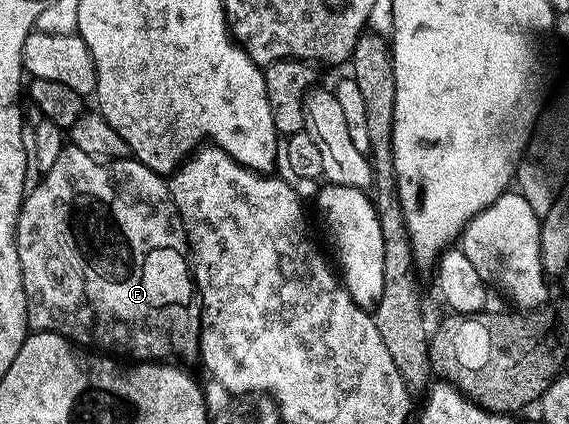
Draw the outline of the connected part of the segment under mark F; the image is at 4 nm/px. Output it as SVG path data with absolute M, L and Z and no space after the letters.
M66 146L59 153L55 165L51 165L51 169L42 174L35 191L25 196L17 218L19 269L23 273L23 289L27 293L27 321L30 332L54 331L56 335L65 336L70 343L82 349L96 349L117 357L133 355L129 357L137 361L196 360L201 350L201 304L195 294L193 272L186 247L185 230L181 218L177 216L177 206L173 204L169 184L162 176L156 175L151 169L147 169L147 165L132 157L96 159L93 155L83 153L83 149Z

